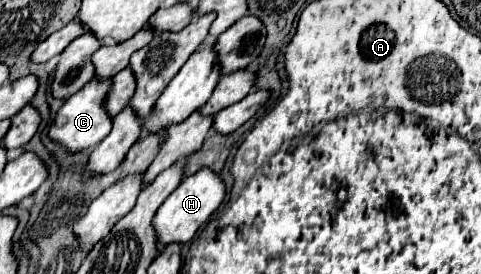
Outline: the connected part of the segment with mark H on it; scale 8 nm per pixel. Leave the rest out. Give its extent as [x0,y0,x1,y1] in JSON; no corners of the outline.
[154,170,226,252]

